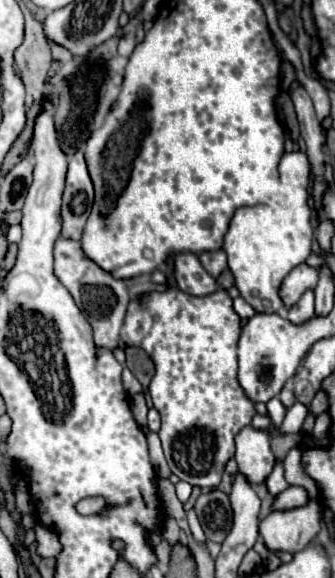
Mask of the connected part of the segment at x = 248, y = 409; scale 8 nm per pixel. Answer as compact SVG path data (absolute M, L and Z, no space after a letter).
M176 288L134 296L130 298L124 326L120 330L120 340L126 346L144 348L156 366L156 376L152 378L148 392L152 396L154 408L160 412L162 418L162 428L158 436L162 440L162 448L172 474L192 486L216 488L220 484L224 466L234 456L234 436L244 426L248 426L256 414L254 404L246 400L236 378L238 336L240 316L234 312L230 294L222 288L202 298L190 296Z

